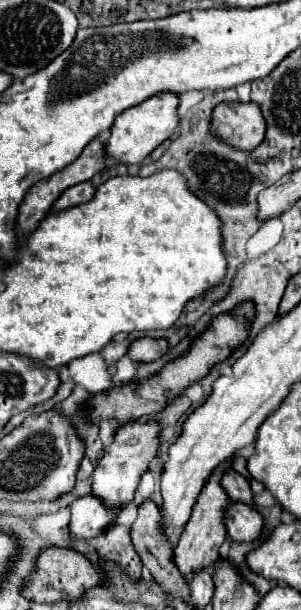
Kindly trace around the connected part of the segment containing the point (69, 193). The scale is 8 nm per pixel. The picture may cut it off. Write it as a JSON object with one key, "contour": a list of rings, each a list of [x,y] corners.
{"contour":[[[84,181],[84,183],[72,185],[70,189],[66,189],[66,191],[54,201],[52,209],[54,209],[54,211],[60,211],[60,209],[68,209],[68,207],[86,203],[88,199],[92,199],[92,195],[94,195],[94,185],[92,185],[92,181]]]}

